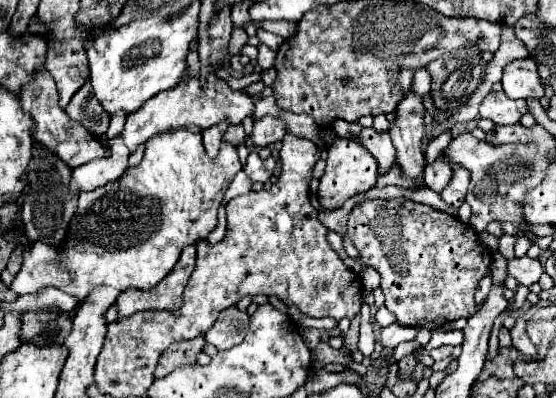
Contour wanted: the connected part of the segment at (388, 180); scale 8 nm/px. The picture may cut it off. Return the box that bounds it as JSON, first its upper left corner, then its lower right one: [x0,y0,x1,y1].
[376,164,424,188]

